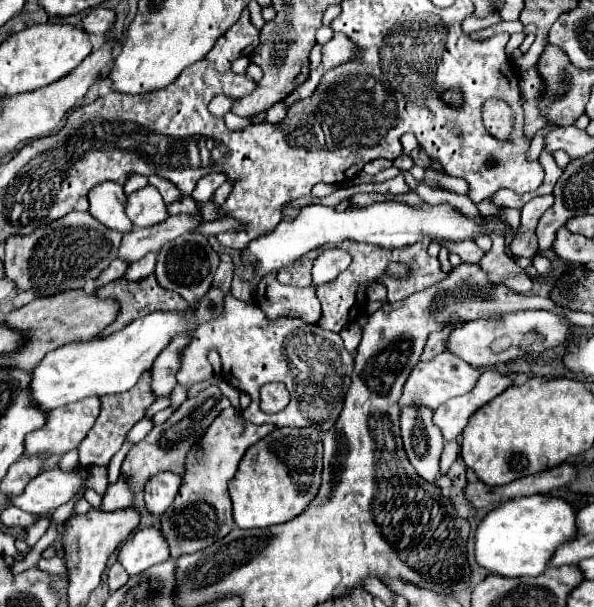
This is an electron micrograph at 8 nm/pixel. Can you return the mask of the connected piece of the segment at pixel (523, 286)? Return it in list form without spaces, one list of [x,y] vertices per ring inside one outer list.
[[[522,275],[510,277],[510,279],[506,279],[504,283],[508,283],[514,291],[520,291],[520,293],[530,293],[530,291],[532,291],[532,281],[530,281],[528,277],[522,277]]]

